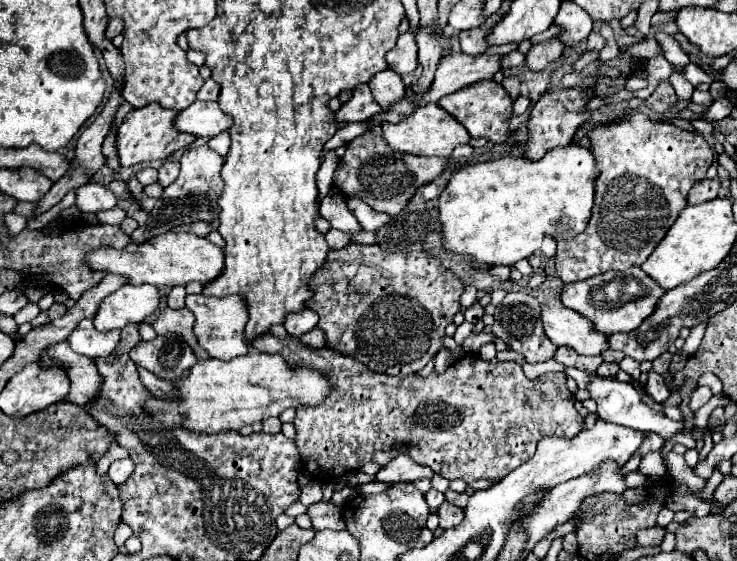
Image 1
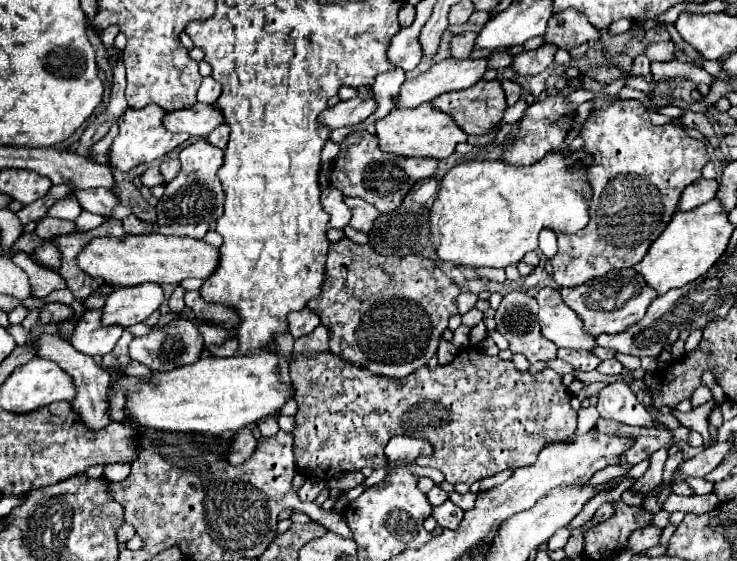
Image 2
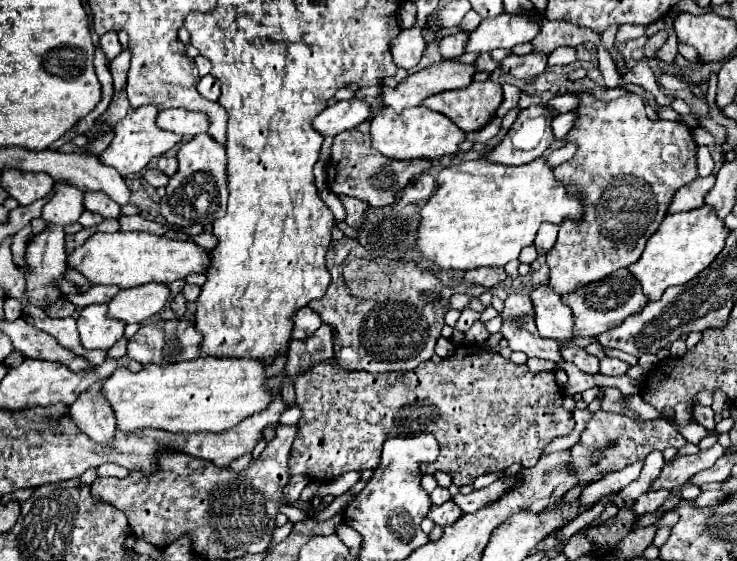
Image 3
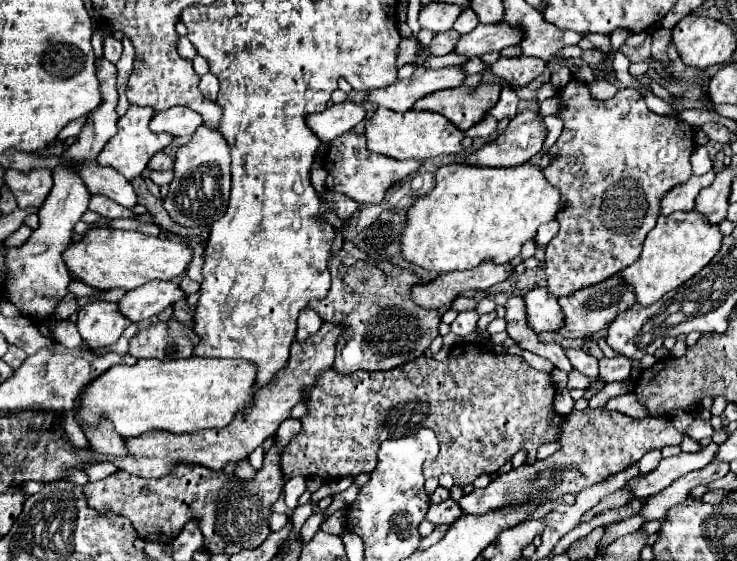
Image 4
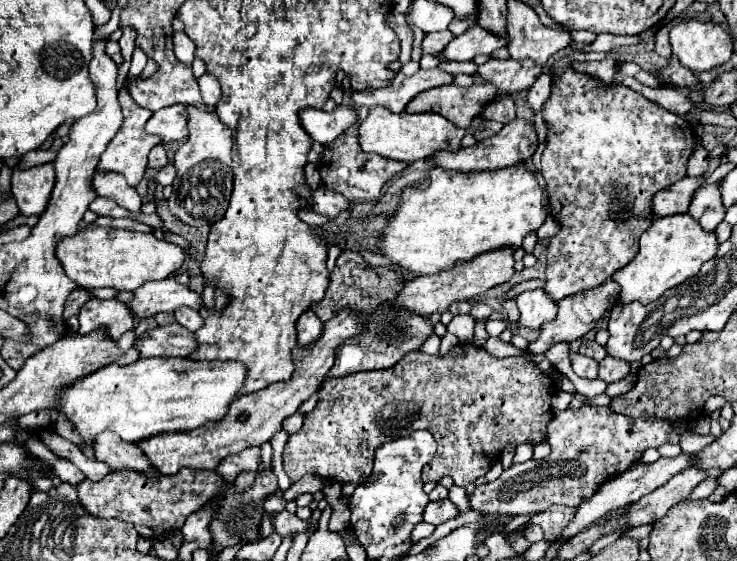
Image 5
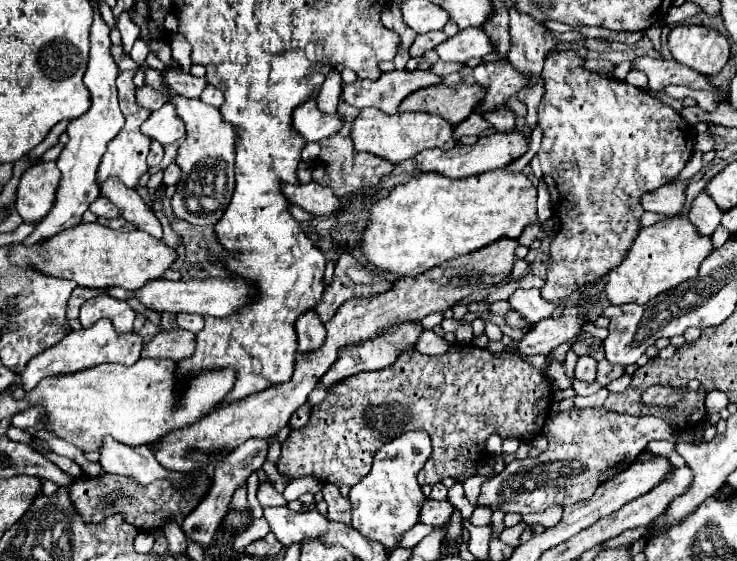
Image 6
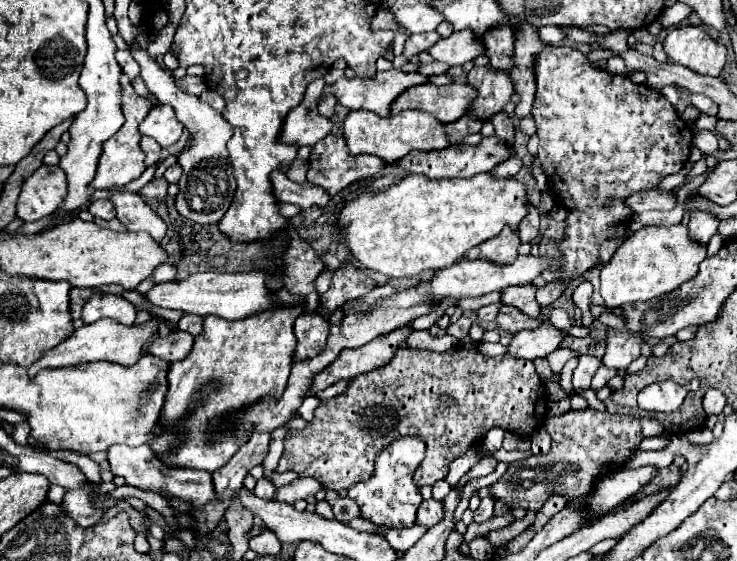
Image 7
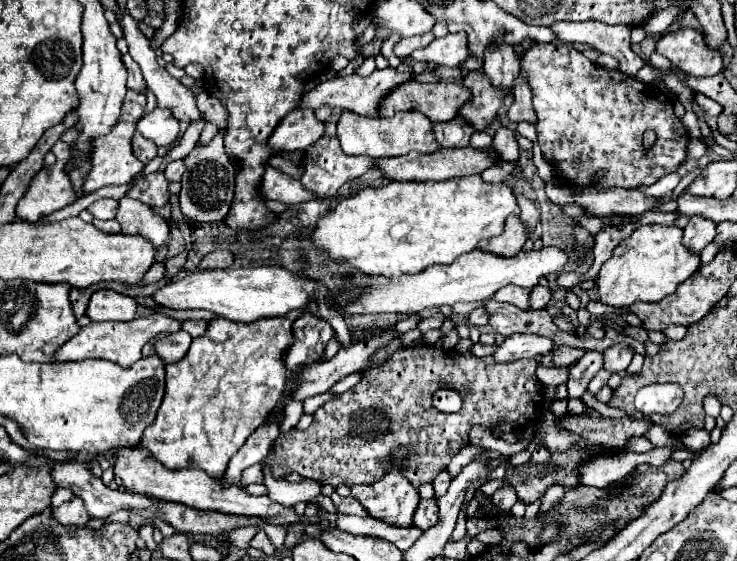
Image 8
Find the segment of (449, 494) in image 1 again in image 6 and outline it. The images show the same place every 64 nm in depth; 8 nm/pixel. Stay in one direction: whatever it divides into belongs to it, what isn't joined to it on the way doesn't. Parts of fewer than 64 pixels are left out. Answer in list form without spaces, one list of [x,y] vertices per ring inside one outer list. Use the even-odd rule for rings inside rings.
[[[572,408],[550,414],[544,424],[548,450],[538,458],[512,460],[506,468],[482,484],[478,506],[488,506],[502,512],[544,512],[552,504],[568,506],[592,498],[594,490],[608,478],[616,476],[646,450],[650,440],[676,442],[674,428],[656,416],[628,416],[608,412],[606,408]]]

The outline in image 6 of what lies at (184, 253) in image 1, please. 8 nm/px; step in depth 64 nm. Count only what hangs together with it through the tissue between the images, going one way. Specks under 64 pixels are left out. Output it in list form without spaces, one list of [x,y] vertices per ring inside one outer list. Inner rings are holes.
[[[78,224],[70,230],[64,230],[44,244],[36,248],[26,248],[22,244],[10,246],[10,260],[14,266],[34,266],[50,276],[60,276],[66,280],[74,280],[84,288],[112,288],[120,286],[124,290],[136,292],[146,282],[162,278],[162,274],[172,266],[178,258],[174,248],[168,248],[162,240],[156,240],[148,232],[134,230],[122,232],[106,226],[94,224]]]

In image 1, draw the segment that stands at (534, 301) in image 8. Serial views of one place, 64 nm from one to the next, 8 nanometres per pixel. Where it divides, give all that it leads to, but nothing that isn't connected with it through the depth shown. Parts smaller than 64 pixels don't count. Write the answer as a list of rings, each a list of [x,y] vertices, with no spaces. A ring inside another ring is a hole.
[[[630,112],[614,124],[602,124],[594,128],[588,138],[592,140],[592,154],[596,158],[600,178],[596,180],[596,202],[588,228],[572,242],[558,242],[556,274],[564,284],[604,274],[608,270],[642,266],[642,262],[652,254],[652,250],[676,222],[678,214],[688,206],[688,192],[692,184],[704,180],[706,170],[714,162],[714,150],[700,134],[664,122],[650,122],[640,112]]]

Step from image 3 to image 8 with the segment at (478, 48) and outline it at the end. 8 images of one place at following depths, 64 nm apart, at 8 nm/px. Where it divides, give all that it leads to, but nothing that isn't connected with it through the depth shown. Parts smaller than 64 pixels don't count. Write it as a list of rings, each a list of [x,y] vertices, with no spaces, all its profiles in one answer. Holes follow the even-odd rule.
[[[464,32],[436,38],[426,48],[416,50],[412,58],[434,62],[438,66],[458,66],[468,58],[468,38],[464,36]]]

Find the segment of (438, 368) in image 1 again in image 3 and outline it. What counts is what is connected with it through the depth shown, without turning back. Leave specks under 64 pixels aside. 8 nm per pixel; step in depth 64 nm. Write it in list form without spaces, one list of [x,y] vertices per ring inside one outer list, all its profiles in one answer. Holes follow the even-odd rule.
[[[440,337],[435,346],[435,353],[441,358],[446,358],[454,354],[455,348],[448,339]]]

